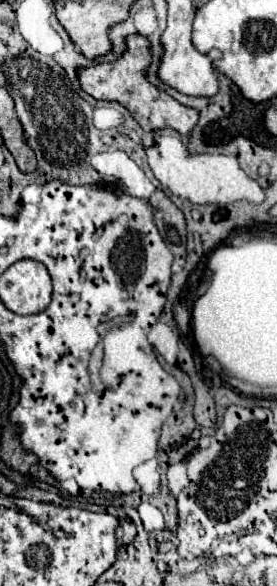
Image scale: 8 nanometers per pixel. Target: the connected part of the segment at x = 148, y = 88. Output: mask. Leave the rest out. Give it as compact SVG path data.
M129 35L125 37L125 51L119 59L113 63L97 63L91 67L81 67L77 69L77 77L81 83L81 89L89 93L95 99L101 101L117 101L121 103L131 117L141 125L143 131L155 131L163 127L171 127L179 131L181 135L187 135L195 123L199 113L195 109L187 109L181 103L177 103L173 97L169 97L165 91L159 91L157 87L149 85L145 79L145 69L151 61L149 55L149 41L143 35Z

